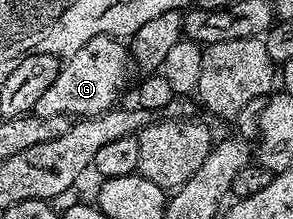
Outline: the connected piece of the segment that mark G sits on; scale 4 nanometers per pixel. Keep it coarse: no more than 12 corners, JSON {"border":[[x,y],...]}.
{"border":[[93,35],[60,64],[34,116],[90,119],[127,81],[129,49]]}

